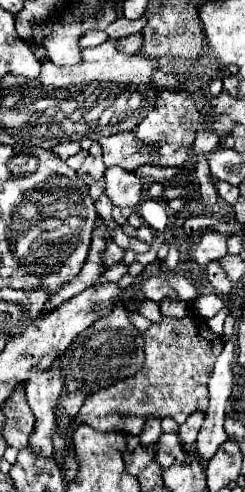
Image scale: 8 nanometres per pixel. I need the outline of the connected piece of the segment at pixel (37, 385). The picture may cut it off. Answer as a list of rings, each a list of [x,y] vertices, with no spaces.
[[[31,370],[31,376],[25,382],[25,394],[29,408],[33,410],[37,424],[29,438],[29,444],[35,452],[43,456],[55,456],[51,444],[51,432],[55,430],[53,406],[59,400],[63,390],[63,378],[57,370]]]

